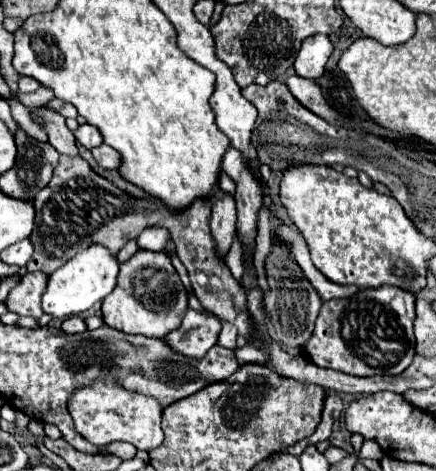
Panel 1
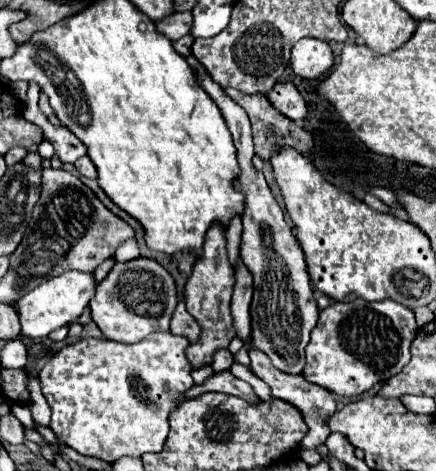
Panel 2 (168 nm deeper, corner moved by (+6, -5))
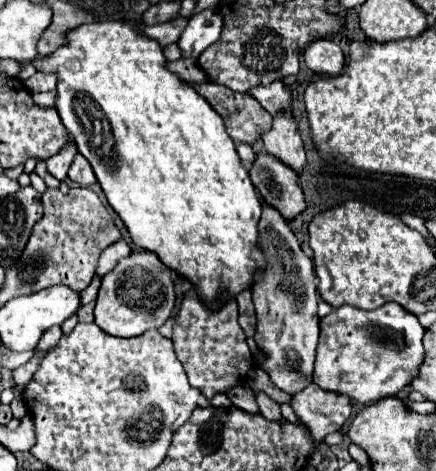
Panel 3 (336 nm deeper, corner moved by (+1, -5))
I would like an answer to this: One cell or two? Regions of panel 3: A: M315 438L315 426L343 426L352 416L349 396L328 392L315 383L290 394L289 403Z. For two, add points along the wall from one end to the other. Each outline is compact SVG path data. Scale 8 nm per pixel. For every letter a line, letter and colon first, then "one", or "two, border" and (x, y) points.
A: one

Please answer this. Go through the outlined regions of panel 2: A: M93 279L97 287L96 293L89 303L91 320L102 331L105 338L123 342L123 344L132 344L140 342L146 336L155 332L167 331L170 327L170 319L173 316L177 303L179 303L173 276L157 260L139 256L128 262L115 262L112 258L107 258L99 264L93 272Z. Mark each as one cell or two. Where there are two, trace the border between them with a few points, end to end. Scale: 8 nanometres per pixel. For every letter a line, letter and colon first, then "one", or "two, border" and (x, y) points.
A: two, border (117, 263), (106, 274), (97, 285)

